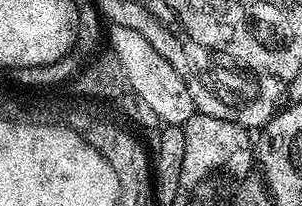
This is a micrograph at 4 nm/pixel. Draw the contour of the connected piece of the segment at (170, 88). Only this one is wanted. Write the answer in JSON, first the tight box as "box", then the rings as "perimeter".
{"box":[110,25,198,127],"perimeter":[[[112,25],[110,31],[110,49],[116,55],[117,62],[122,63],[125,78],[131,82],[138,99],[142,99],[154,111],[161,123],[182,127],[191,117],[195,117],[198,110],[190,95],[190,87],[186,87],[182,75],[178,75],[174,67],[170,67],[170,63],[166,63],[166,59],[162,59],[162,55],[158,55],[158,51],[154,51],[154,47],[150,47],[150,43],[142,35],[138,35],[138,31],[130,31],[128,27],[121,25]]]}

